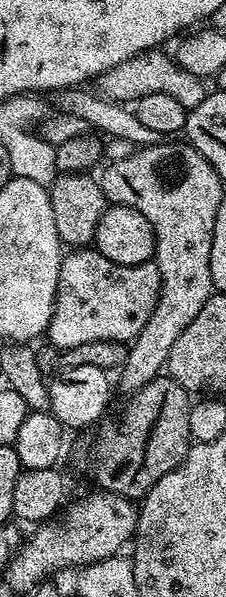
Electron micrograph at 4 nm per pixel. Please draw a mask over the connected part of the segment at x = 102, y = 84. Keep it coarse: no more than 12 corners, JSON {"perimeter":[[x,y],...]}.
{"perimeter":[[161,48],[115,64],[96,79],[110,101],[136,103],[151,92],[175,96],[187,112],[206,83]]}

